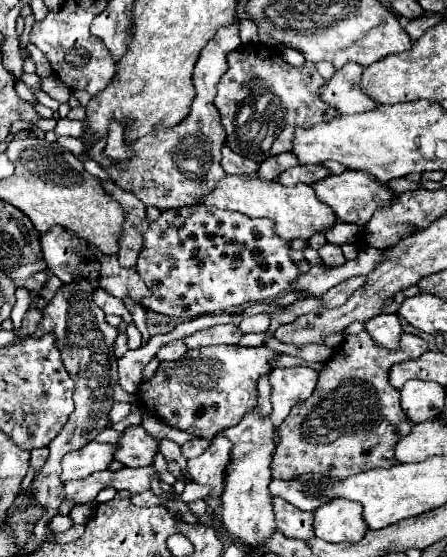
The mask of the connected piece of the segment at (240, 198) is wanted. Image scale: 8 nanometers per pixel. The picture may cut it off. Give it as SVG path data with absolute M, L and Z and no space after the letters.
M227 174L225 178L217 182L215 190L211 190L201 202L207 206L219 206L225 210L237 210L249 218L271 218L275 222L275 234L279 234L279 238L287 242L295 238L309 240L311 234L315 234L317 230L325 230L337 222L333 210L327 204L317 200L309 184L283 186L263 178L239 178L239 176Z

